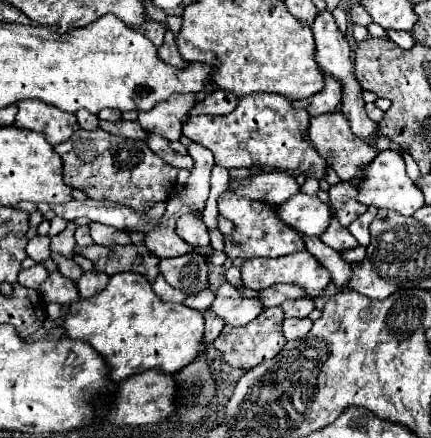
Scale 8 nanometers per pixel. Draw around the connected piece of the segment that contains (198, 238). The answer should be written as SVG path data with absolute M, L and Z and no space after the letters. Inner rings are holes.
M182 215L176 221L176 233L190 245L194 247L208 247L208 229L202 219L192 219L192 215Z

